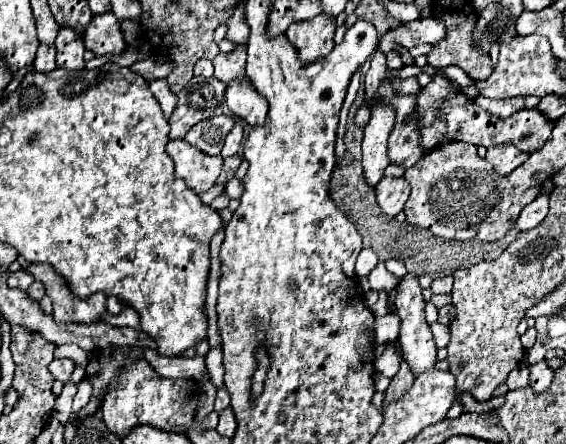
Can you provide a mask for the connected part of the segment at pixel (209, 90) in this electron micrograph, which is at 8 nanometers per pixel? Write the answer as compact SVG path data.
M193 77L187 83L187 89L177 95L179 105L171 115L171 139L183 139L187 131L203 119L223 115L223 97L225 97L225 83L219 79L201 79Z

